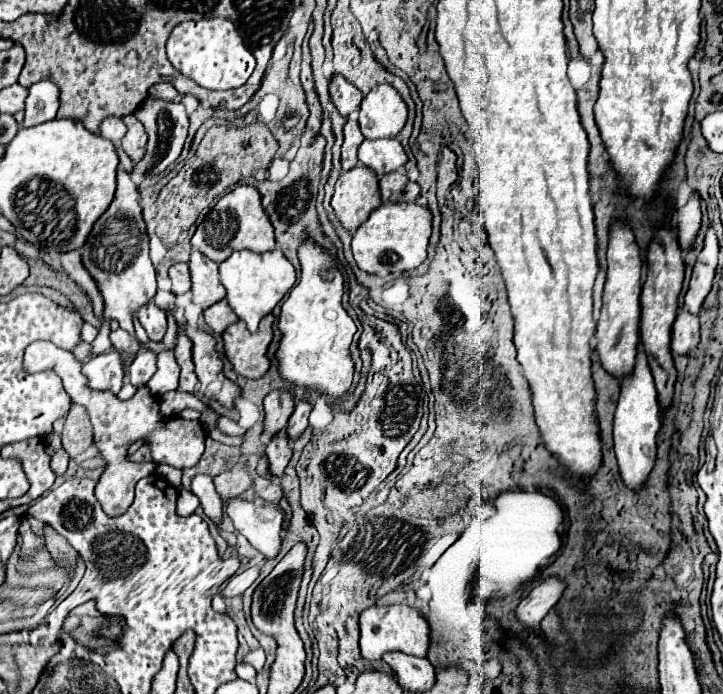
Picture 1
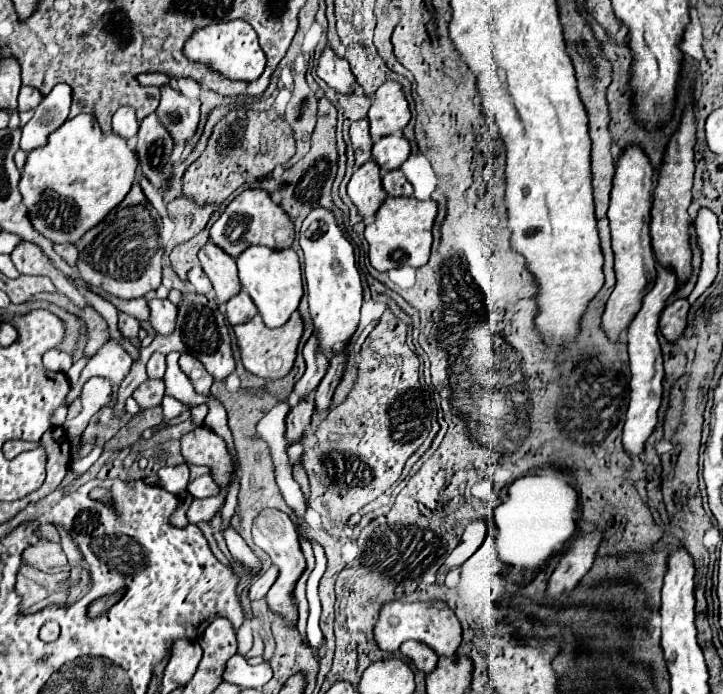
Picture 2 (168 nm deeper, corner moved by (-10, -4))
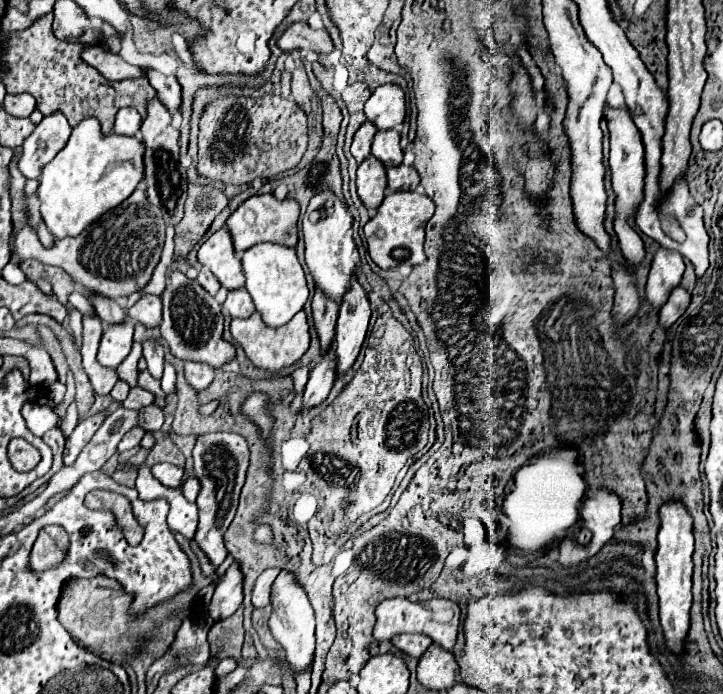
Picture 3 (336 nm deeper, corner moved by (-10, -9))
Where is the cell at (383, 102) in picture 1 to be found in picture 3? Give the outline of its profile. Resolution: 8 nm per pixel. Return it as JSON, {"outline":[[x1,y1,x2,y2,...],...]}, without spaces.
{"outline":[[396,84,378,86,364,104,364,112,378,130,390,130,402,124,406,118,406,100,402,88]]}

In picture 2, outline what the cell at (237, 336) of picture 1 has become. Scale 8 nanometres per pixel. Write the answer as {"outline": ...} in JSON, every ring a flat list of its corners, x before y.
{"outline":[[294,311,292,317,282,327,268,329,264,325,264,321,260,319,260,315,256,315,248,323,236,325,234,333,236,333,238,347,240,347,242,363,250,373,254,373,254,375,258,375,262,379,282,379,282,377,286,377,290,373,290,369,294,365,296,347,298,347,300,335,302,335,302,319,300,319,300,313]]}

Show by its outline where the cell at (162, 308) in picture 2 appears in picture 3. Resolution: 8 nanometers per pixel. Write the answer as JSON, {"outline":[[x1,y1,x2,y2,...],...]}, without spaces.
{"outline":[[144,294,130,310,128,316,138,320,140,324,144,324,146,328,154,328,156,324,160,324,160,316,162,316,162,304,160,304,160,296,154,294]]}

